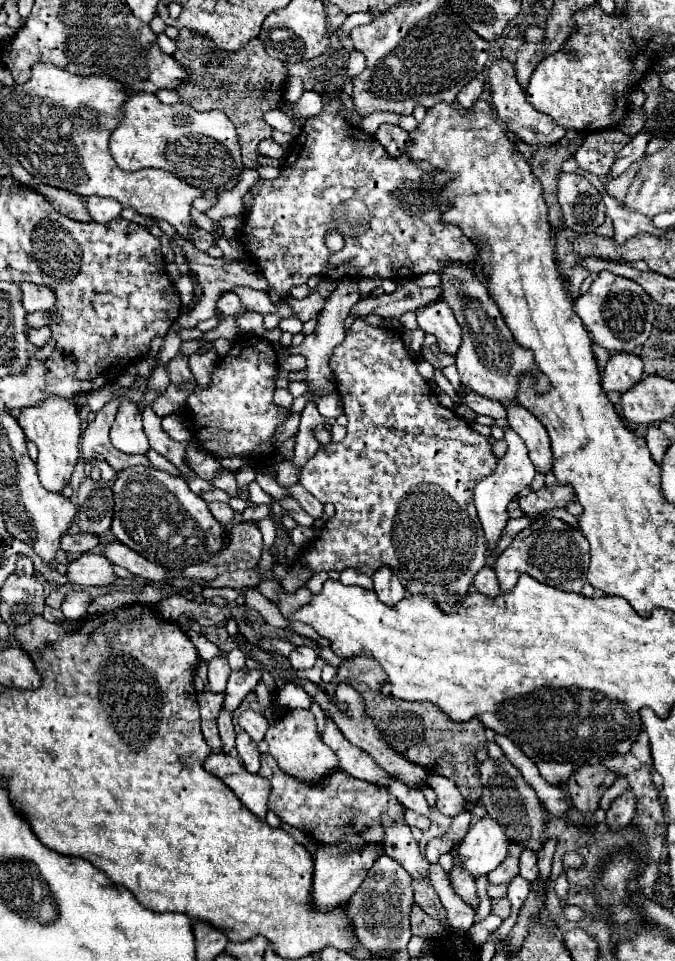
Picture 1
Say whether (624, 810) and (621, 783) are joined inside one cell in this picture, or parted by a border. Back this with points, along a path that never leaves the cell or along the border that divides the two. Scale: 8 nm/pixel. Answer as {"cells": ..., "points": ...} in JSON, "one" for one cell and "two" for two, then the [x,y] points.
{"cells":"two","points":[[606,811],[618,796],[622,796],[626,790],[630,789]]}

